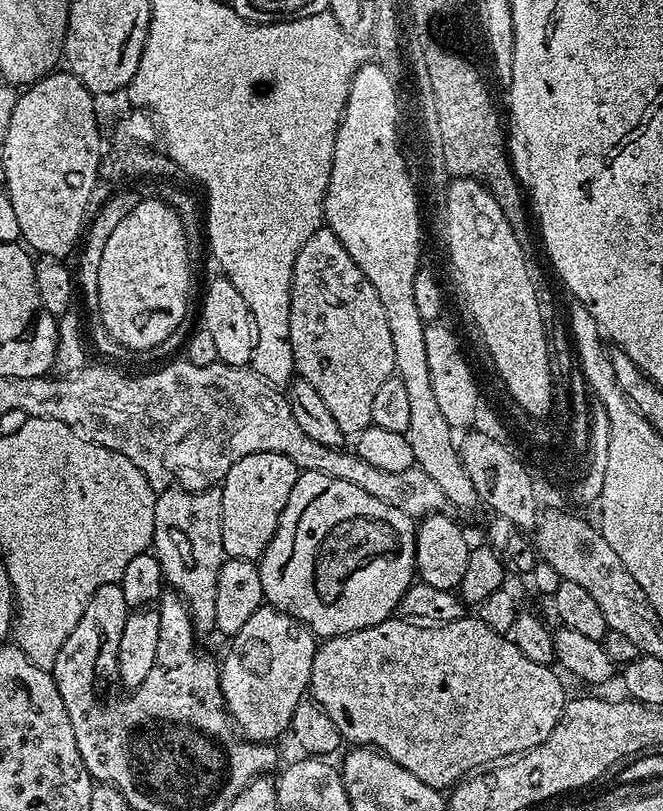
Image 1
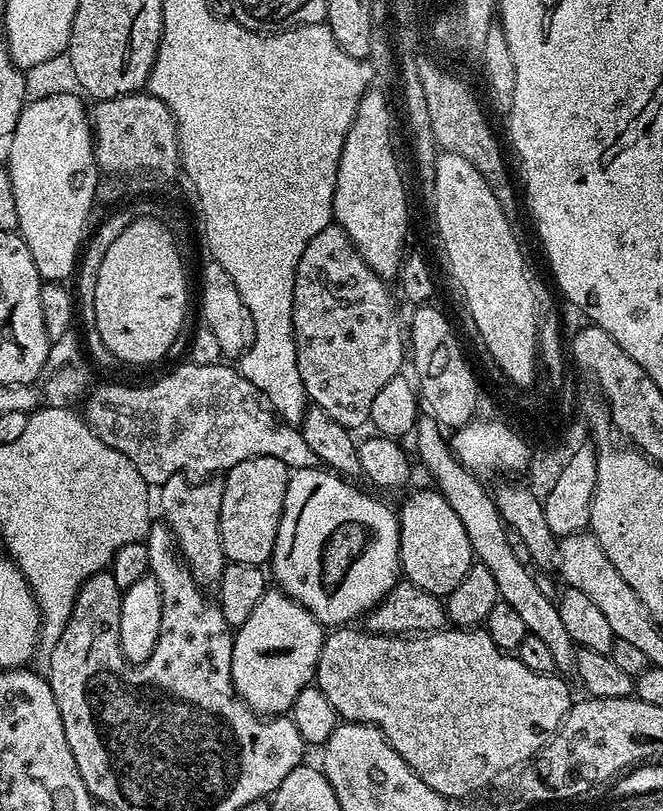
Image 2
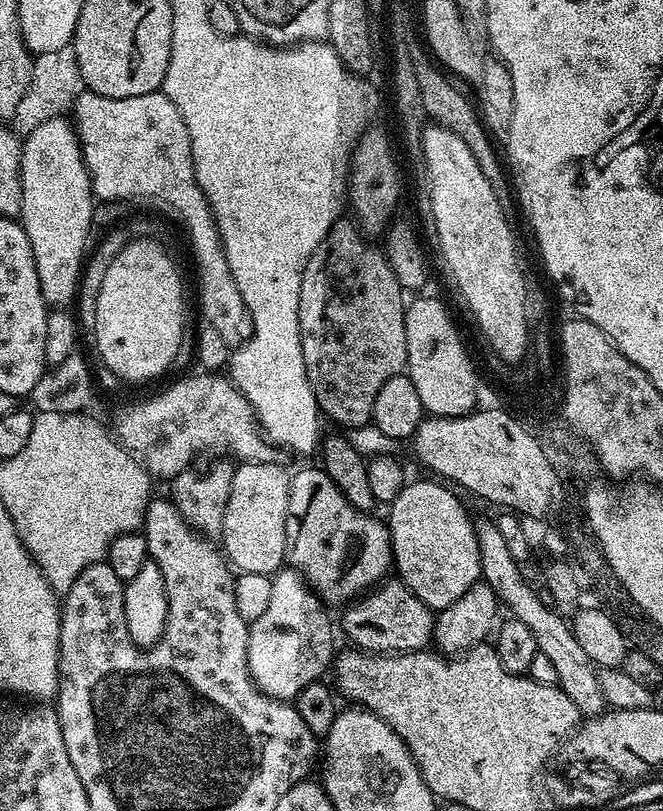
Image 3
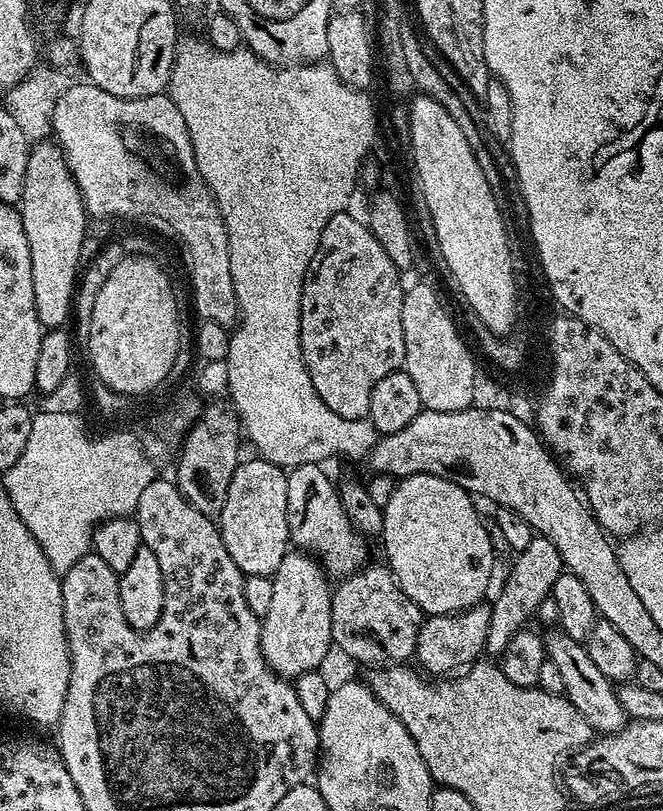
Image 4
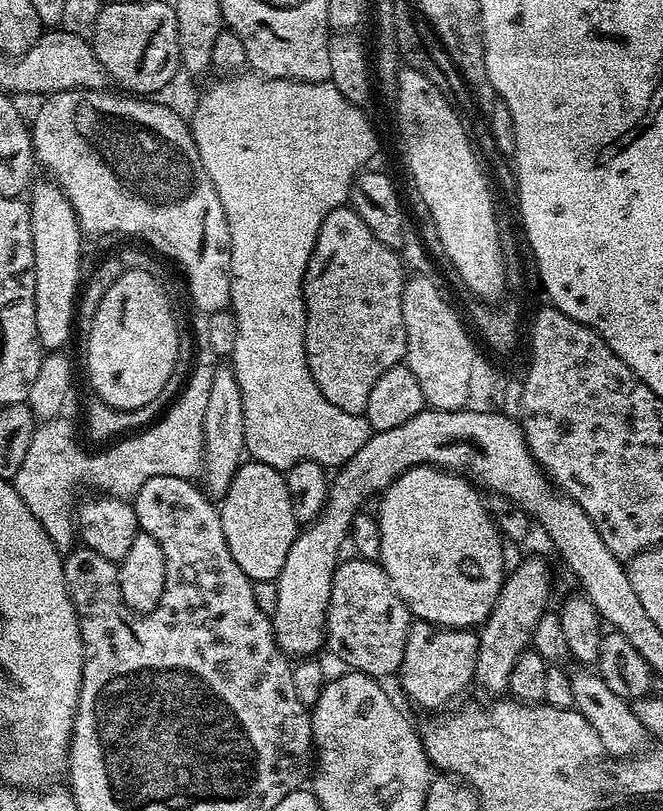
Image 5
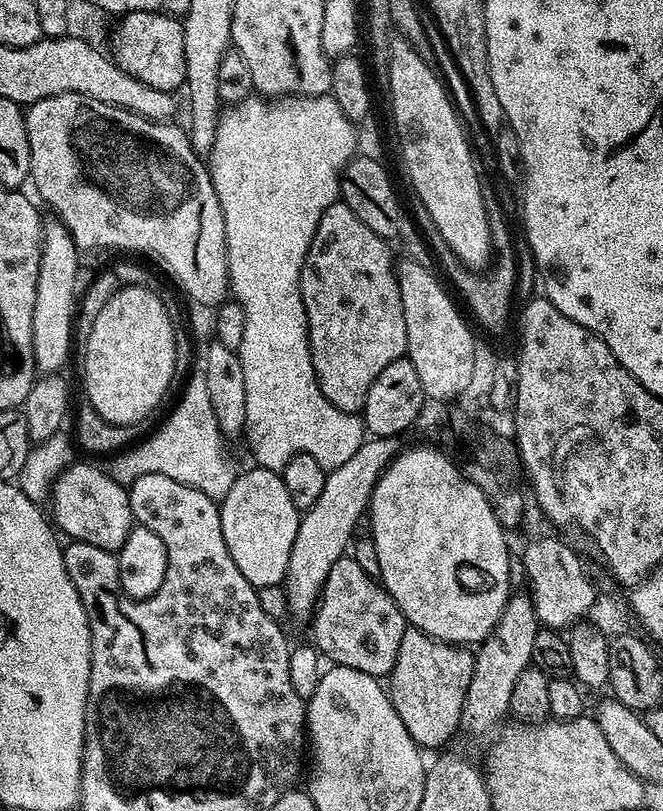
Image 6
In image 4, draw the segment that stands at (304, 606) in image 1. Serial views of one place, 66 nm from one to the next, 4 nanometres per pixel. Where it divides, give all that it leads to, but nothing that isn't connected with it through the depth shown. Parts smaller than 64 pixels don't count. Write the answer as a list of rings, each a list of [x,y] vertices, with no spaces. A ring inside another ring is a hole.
[[[303,464],[288,472],[286,486],[286,510],[288,511],[288,534],[291,543],[297,549],[303,550],[309,556],[315,556],[321,568],[332,578],[353,576],[369,563],[368,544],[364,535],[356,530],[350,522],[346,510],[342,510],[342,502],[337,485],[332,484],[330,477],[324,473],[325,469],[319,464]]]

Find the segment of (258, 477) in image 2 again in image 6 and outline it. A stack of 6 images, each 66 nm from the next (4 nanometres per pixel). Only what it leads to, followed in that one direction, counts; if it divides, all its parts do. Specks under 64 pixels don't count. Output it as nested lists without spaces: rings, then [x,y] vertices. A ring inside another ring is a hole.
[[[252,466],[249,472],[242,473],[229,486],[224,501],[221,499],[218,507],[222,538],[226,542],[226,550],[230,550],[230,558],[234,558],[234,566],[242,570],[255,589],[283,585],[302,515],[286,490],[283,475],[271,472],[269,468]]]

